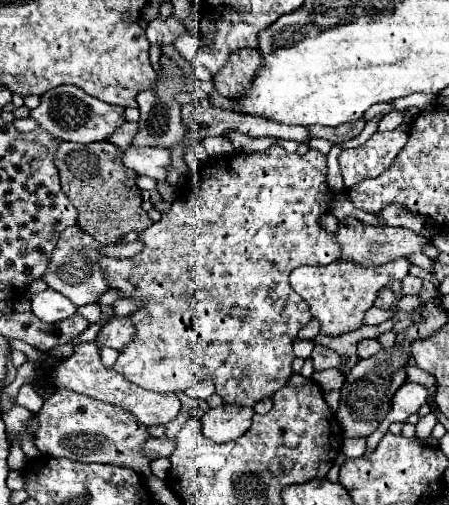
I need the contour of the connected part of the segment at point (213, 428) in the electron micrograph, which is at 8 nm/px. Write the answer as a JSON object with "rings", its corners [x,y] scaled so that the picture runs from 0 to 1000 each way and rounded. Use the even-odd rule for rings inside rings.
{"rings":[[[488,802],[479,810],[465,810],[448,838],[452,838],[452,857],[461,869],[479,877],[506,877],[528,865],[537,865],[555,842],[559,842],[563,810],[559,806],[537,806],[537,802]]]}

